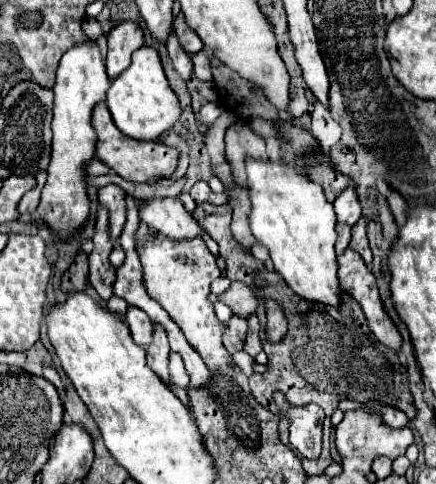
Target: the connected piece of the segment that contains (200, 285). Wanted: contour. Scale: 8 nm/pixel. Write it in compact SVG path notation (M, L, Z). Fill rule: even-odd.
M154 233L148 235L144 241L136 241L136 253L142 263L144 287L148 295L166 309L174 323L180 325L188 343L198 351L198 355L214 375L232 377L234 359L222 343L222 335L228 323L222 323L216 317L214 305L208 299L210 285L214 279L220 277L220 269L204 241L200 237L176 241L162 233Z

